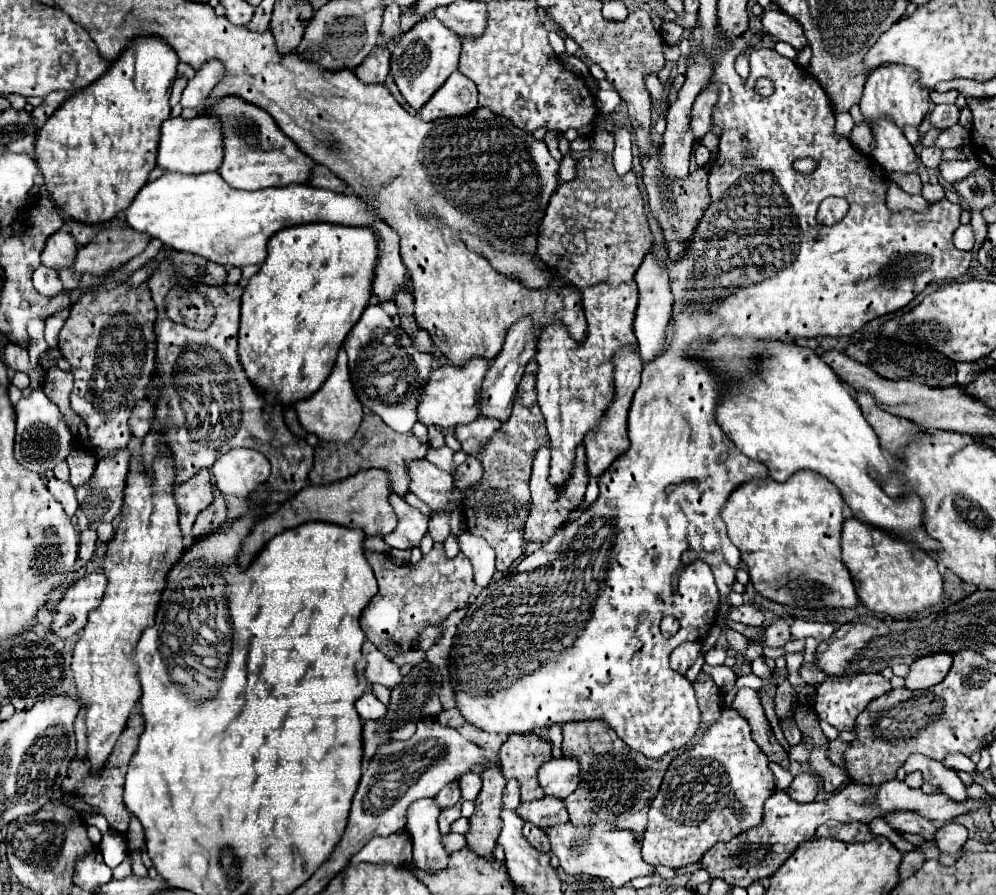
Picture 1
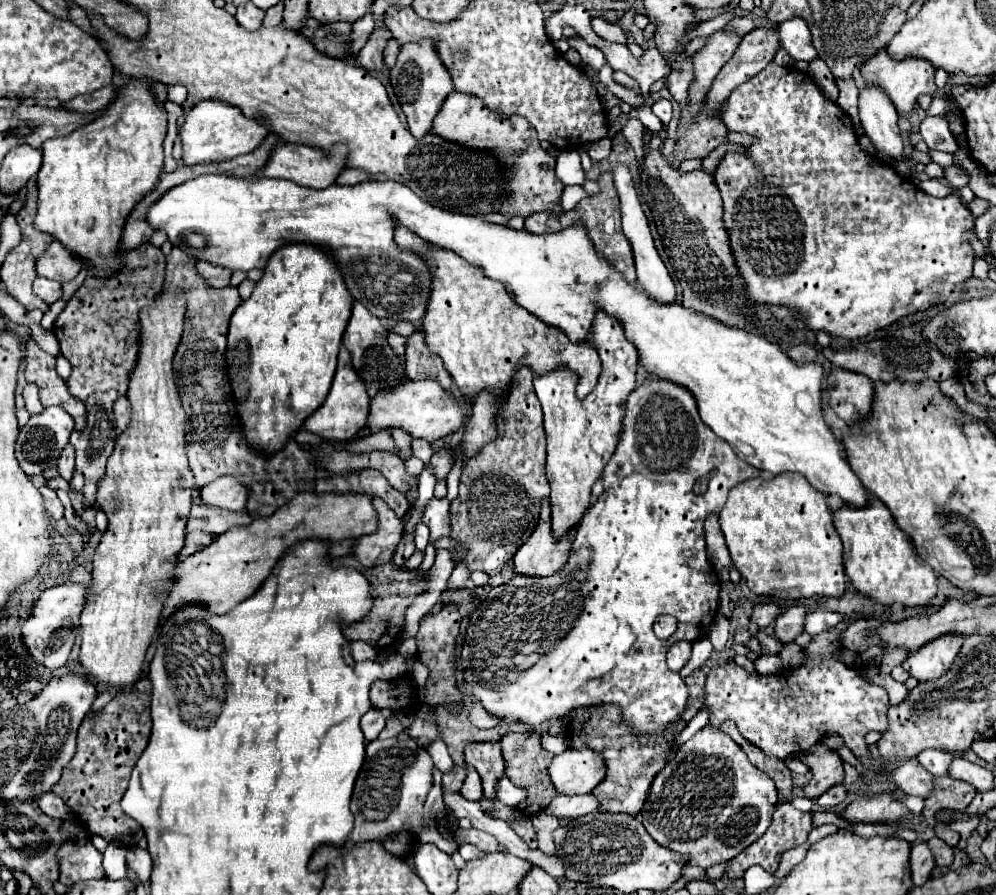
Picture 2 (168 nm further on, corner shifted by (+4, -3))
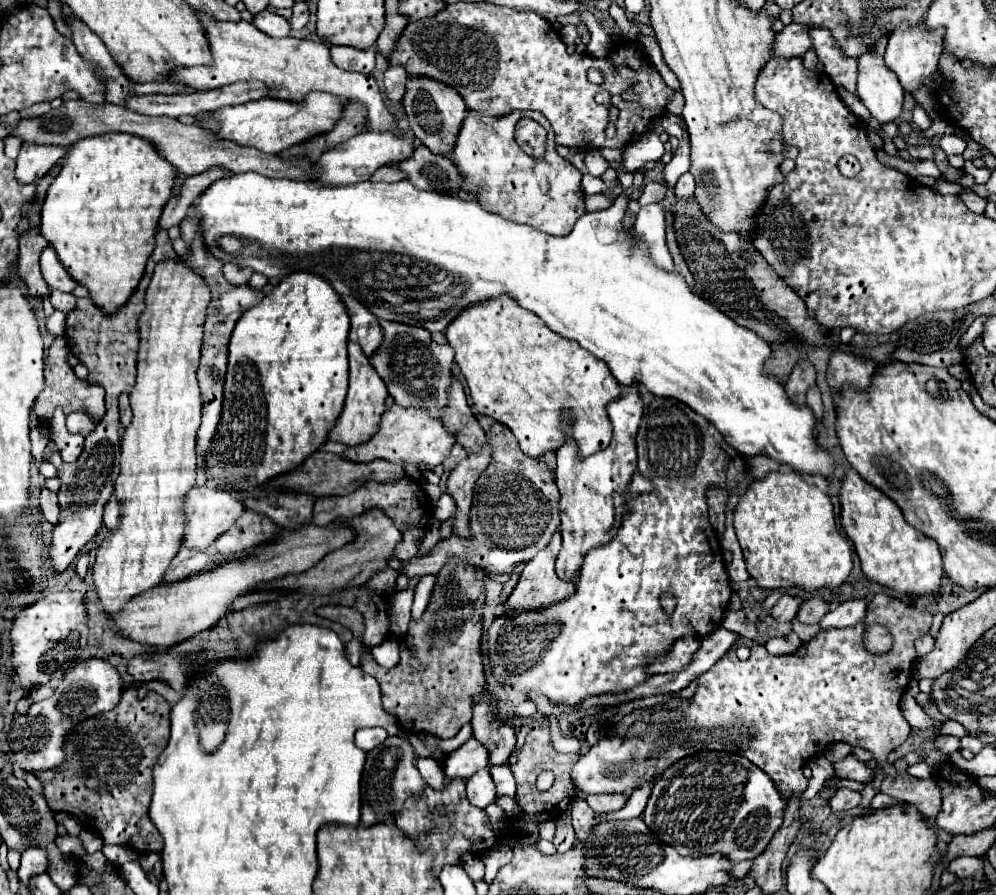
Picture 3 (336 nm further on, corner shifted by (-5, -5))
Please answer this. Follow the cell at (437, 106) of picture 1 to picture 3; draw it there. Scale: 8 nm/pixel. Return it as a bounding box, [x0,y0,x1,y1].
[452,110,586,236]

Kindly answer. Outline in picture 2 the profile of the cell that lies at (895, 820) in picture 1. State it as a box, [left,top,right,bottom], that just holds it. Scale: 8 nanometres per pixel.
[929,838,953,866]

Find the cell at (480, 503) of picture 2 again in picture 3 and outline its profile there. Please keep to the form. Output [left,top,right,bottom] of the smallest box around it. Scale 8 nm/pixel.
[402,422,560,578]

